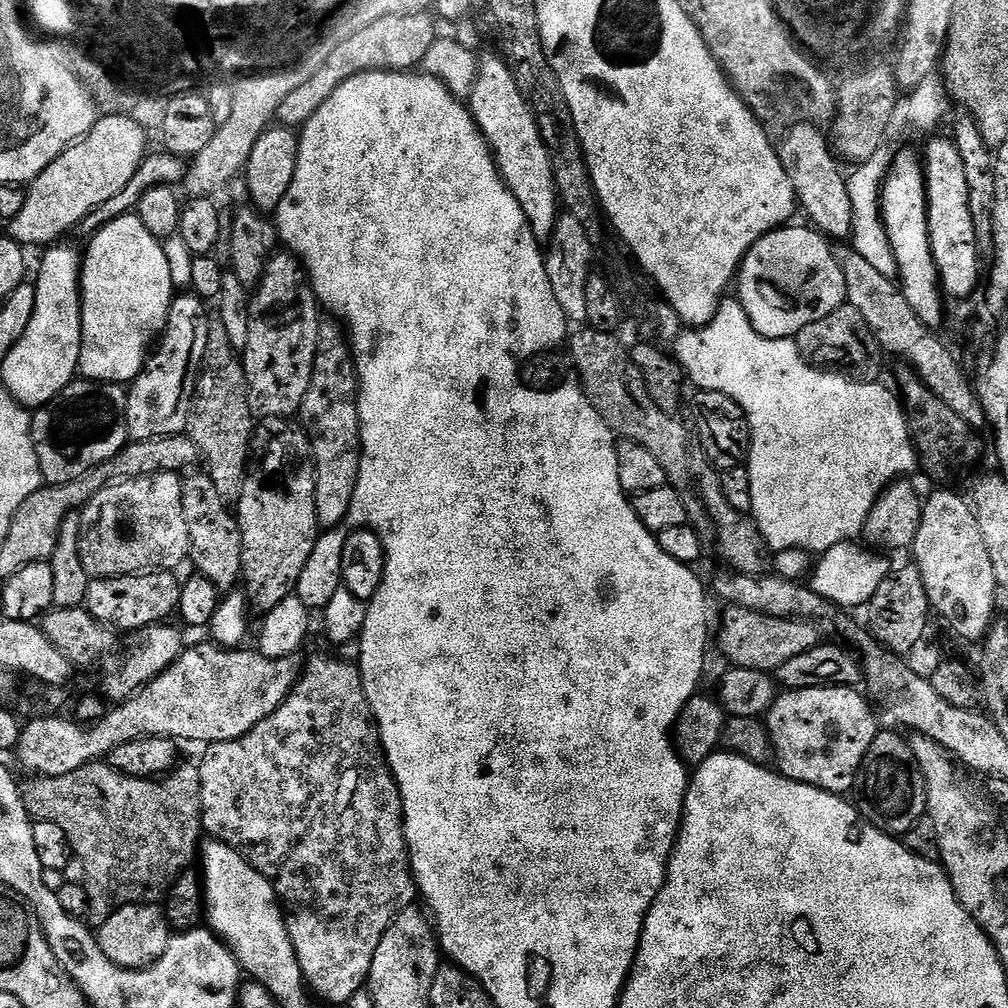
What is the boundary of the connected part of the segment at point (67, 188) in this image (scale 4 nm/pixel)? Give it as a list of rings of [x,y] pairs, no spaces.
[[[101,115],[95,126],[81,140],[77,140],[62,155],[54,158],[54,162],[50,162],[50,166],[46,166],[46,170],[42,170],[40,177],[32,181],[27,189],[22,210],[18,210],[18,214],[10,221],[11,239],[21,246],[29,246],[28,244],[55,245],[57,241],[64,238],[67,232],[71,233],[76,225],[82,222],[82,218],[86,218],[86,214],[90,214],[95,208],[102,206],[102,202],[110,202],[110,198],[114,198],[114,194],[120,193],[130,183],[130,178],[134,178],[138,166],[143,162],[145,156],[149,155],[148,137],[150,136],[146,129],[131,115]]]

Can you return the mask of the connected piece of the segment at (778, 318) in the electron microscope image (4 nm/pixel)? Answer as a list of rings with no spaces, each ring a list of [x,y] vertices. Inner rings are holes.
[[[785,226],[775,232],[767,232],[746,254],[740,264],[738,285],[740,293],[738,299],[744,307],[744,312],[750,318],[754,330],[759,336],[767,340],[787,340],[799,337],[803,328],[810,326],[810,322],[818,322],[826,318],[826,314],[834,314],[834,310],[844,308],[848,295],[846,294],[846,278],[836,261],[833,245],[821,233],[811,227],[792,228]]]

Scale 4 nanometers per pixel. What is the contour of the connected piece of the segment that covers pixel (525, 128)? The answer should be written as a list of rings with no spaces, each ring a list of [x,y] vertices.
[[[481,55],[479,57],[479,72],[470,97],[470,111],[473,120],[480,128],[480,133],[484,135],[485,142],[492,149],[492,156],[496,159],[496,169],[500,171],[504,184],[512,191],[514,198],[518,198],[518,202],[528,219],[528,225],[532,228],[532,233],[535,234],[537,240],[547,241],[554,230],[558,215],[558,197],[554,174],[552,173],[552,159],[548,153],[548,148],[544,145],[544,139],[540,137],[540,131],[536,125],[536,116],[529,108],[528,101],[518,90],[518,82],[503,55]]]

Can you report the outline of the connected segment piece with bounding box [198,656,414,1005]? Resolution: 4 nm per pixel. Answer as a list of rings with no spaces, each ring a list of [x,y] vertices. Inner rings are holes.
[[[312,656],[303,665],[300,679],[296,681],[287,698],[250,734],[241,740],[231,740],[211,745],[207,749],[204,761],[199,761],[200,769],[200,811],[202,828],[208,832],[213,841],[229,844],[231,848],[243,854],[256,869],[274,886],[278,903],[284,911],[284,921],[290,934],[290,942],[294,946],[294,954],[300,963],[305,985],[317,997],[329,1000],[332,1004],[347,1005],[356,997],[357,992],[365,987],[366,977],[374,962],[374,950],[378,950],[378,942],[382,942],[382,934],[390,926],[390,922],[399,912],[404,911],[408,896],[414,888],[412,866],[408,863],[408,847],[404,837],[404,807],[396,780],[388,769],[388,760],[384,756],[384,747],[380,744],[380,730],[372,717],[372,707],[364,693],[359,667],[355,663],[347,664],[344,660],[335,660],[332,656]]]

